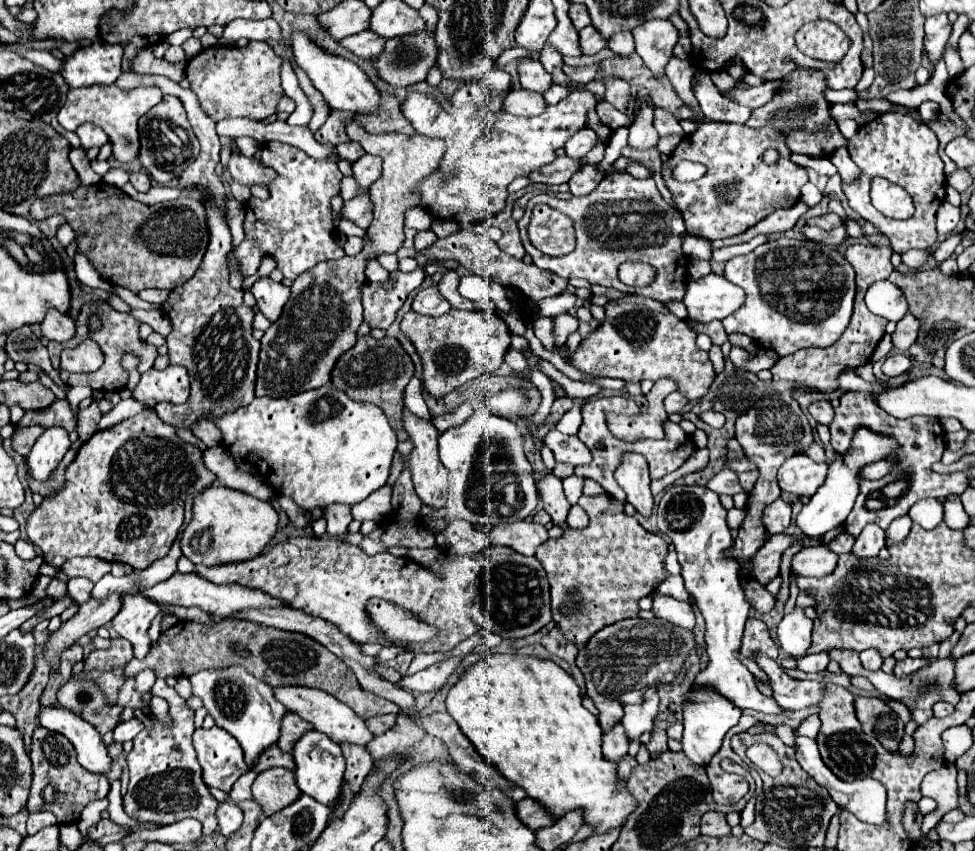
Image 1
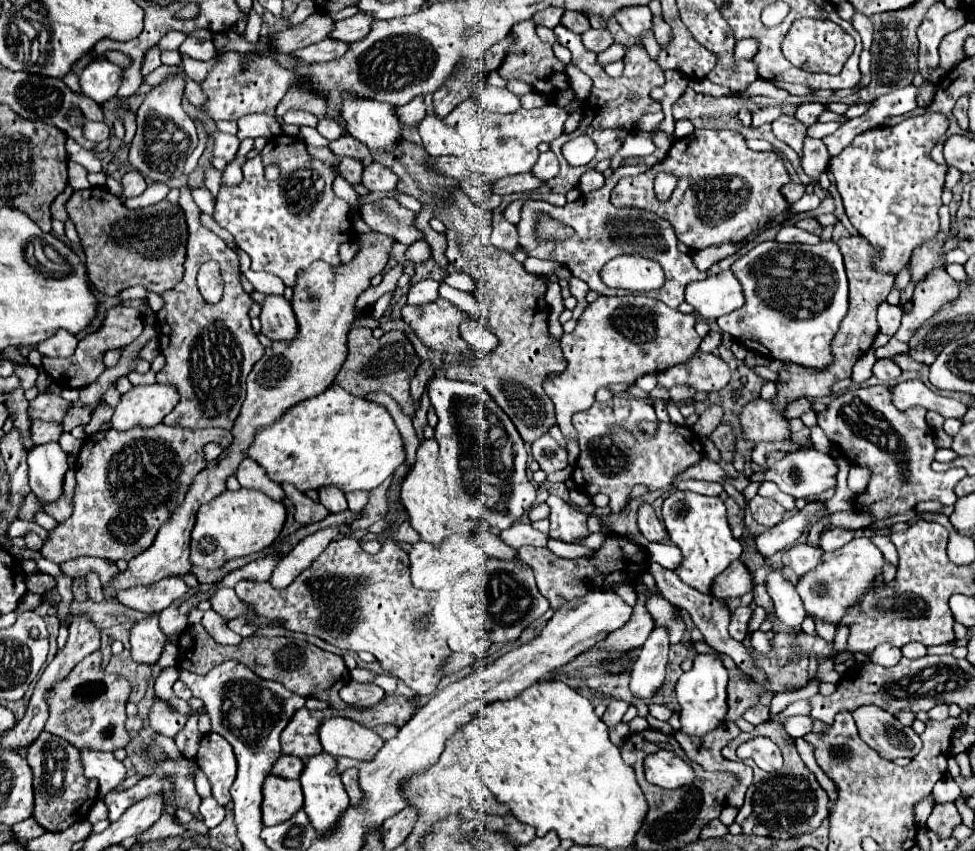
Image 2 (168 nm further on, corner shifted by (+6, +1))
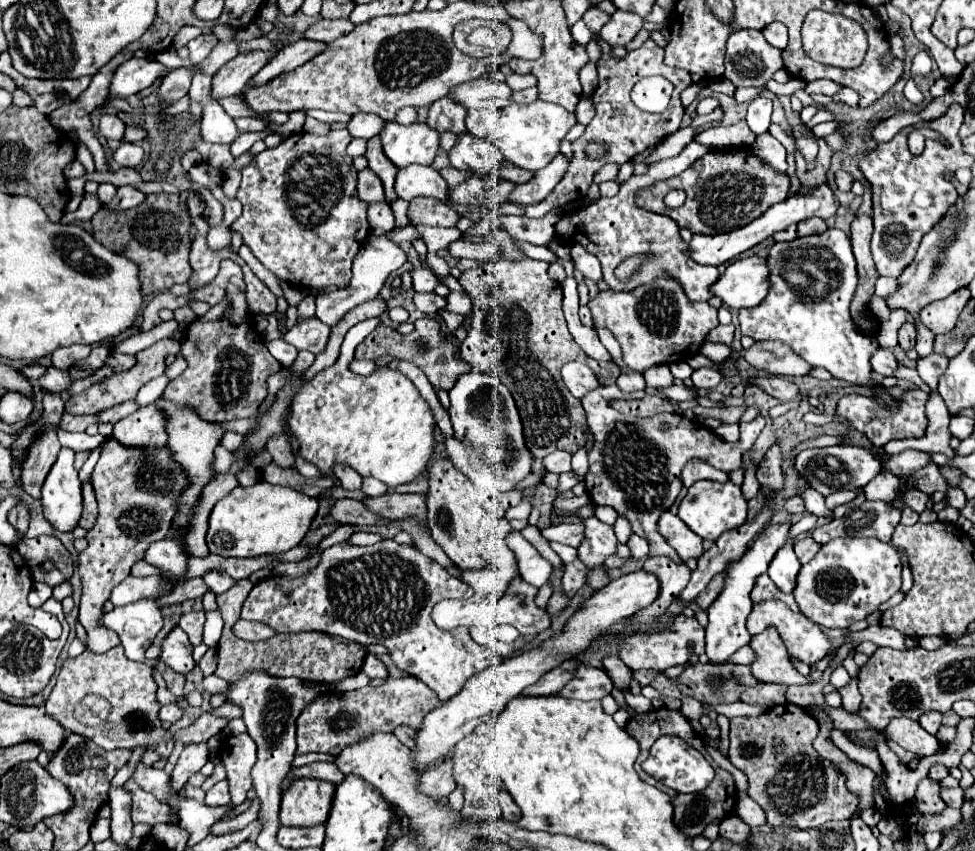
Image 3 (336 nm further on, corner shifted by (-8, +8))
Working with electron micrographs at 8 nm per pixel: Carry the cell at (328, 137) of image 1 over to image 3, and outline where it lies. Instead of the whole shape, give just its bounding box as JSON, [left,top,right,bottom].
[366,137,396,203]

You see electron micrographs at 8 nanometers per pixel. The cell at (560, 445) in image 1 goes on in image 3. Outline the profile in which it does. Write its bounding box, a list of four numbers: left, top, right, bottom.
[544,451,570,473]

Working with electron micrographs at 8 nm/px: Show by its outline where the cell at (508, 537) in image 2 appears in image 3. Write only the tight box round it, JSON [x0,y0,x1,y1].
[542,523,584,547]

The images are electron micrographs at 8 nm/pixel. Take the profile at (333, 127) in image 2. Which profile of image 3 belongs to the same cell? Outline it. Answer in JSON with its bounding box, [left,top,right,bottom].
[348,113,386,139]

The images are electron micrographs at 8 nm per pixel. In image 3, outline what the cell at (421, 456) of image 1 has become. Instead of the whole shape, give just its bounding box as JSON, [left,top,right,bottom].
[428,461,510,569]

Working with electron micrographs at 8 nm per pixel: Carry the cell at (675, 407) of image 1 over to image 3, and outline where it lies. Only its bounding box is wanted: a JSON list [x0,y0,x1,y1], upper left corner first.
[692,367,722,389]

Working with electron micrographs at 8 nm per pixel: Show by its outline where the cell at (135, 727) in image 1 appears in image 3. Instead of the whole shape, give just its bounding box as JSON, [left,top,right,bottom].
[160,703,184,723]

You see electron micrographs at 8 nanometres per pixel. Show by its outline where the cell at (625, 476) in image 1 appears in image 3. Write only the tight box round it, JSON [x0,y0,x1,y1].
[658,513,706,563]

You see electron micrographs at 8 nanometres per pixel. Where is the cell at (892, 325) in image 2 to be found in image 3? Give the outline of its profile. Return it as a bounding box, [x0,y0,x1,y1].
[900,323,916,351]

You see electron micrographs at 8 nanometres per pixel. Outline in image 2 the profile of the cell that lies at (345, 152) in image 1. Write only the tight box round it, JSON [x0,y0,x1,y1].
[338,158,362,184]

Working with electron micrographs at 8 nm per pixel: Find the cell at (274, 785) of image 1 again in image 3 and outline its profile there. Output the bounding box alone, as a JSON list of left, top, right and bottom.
[280,779,334,825]

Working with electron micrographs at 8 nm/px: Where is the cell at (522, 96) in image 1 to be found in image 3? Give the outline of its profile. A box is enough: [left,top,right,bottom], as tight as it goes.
[448,79,512,109]

